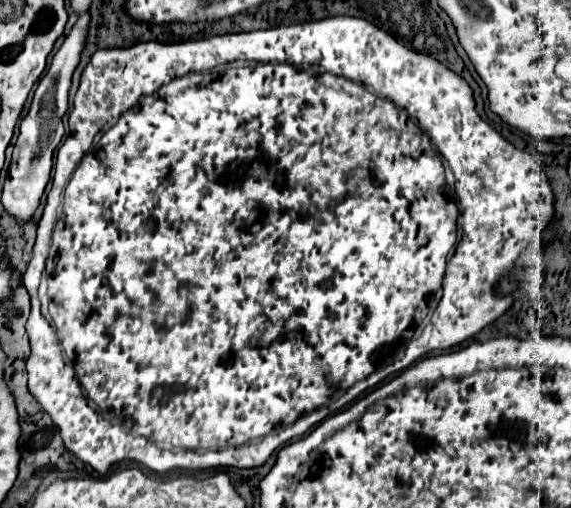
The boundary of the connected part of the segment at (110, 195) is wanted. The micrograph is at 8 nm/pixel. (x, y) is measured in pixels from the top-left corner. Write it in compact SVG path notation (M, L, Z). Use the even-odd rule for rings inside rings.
M331 16L331 18L323 18L323 20L315 20L315 22L307 22L307 24L295 24L295 26L279 26L279 28L269 28L269 30L253 30L253 32L241 32L241 34L223 34L223 36L211 36L211 38L203 38L203 40L189 40L189 42L175 42L175 44L161 44L161 42L141 42L141 44L135 44L135 46L131 46L131 48L119 48L119 50L97 50L97 52L95 52L95 54L93 54L93 56L91 56L91 62L89 62L89 64L87 64L87 68L85 68L85 70L83 70L83 76L81 76L81 84L79 84L79 90L77 90L77 94L75 94L75 100L73 100L73 110L71 110L71 114L69 114L69 134L67 134L67 138L65 138L65 140L63 140L63 144L61 144L61 148L59 148L59 152L57 152L57 162L55 162L55 174L53 174L53 186L51 186L51 190L49 190L49 194L47 194L47 204L45 204L45 210L43 210L43 218L41 218L41 220L39 220L39 228L37 228L37 235L36 235L36 240L35 240L35 248L33 248L33 258L31 258L31 262L29 262L29 266L27 266L27 270L25 270L25 274L23 274L23 286L25 286L25 288L27 288L27 292L29 292L29 294L31 294L31 314L29 314L29 320L27 320L27 326L25 326L25 328L27 328L27 334L29 334L29 340L31 340L31 354L29 354L29 358L27 358L27 372L29 372L29 392L31 392L31 394L33 394L33 398L35 398L35 400L37 400L37 402L39 402L39 404L41 404L41 406L43 406L43 410L45 410L45 412L47 412L47 414L49 414L49 416L51 416L51 420L53 420L53 424L55 424L55 426L57 426L57 428L59 428L59 432L61 432L61 438L63 438L63 444L65 444L65 448L67 448L67 450L69 450L69 452L73 452L73 454L75 454L75 456L77 456L77 458L79 458L79 460L81 460L81 462L85 462L85 464L89 464L89 466L91 466L91 468L93 468L93 470L97 470L97 472L99 472L99 474L105 474L105 472L107 472L107 470L109 470L109 466L111 466L111 464L115 464L115 463L117 463L117 462L121 462L121 460L125 460L125 458L127 458L127 460L131 460L131 461L133 461L133 462L135 462L135 463L138 463L138 464L139 464L139 465L141 465L141 466L144 466L144 467L147 467L147 468L151 468L151 470L152 470L152 471L153 471L153 472L155 472L155 473L158 473L158 474L166 474L166 473L169 473L169 472L171 472L171 471L172 471L172 470L175 470L175 469L177 469L177 468L178 468L178 469L183 469L183 470L205 470L205 468L215 468L215 466L233 466L233 468L257 468L257 466L263 466L263 464L265 464L265 462L267 462L267 458L269 458L269 456L271 456L271 454L273 454L273 450L277 450L277 448L279 448L279 446L283 446L283 444L287 444L287 442L291 442L291 440L293 440L293 438L299 438L299 436L273 436L273 434L275 434L275 432L273 432L273 426L293 426L293 424L297 424L297 426L315 426L315 424L319 424L319 422L321 422L321 420L323 420L323 418L327 418L327 416L331 416L331 414L333 414L333 412L337 412L337 410L341 410L341 408L343 408L343 406L345 406L345 404L349 404L349 402L353 402L353 400L355 400L355 398L357 398L357 396L359 396L359 394L363 394L363 392L365 392L365 390L369 390L369 388L373 388L373 386L377 386L377 384L380 384L380 383L381 383L381 382L382 382L382 381L383 381L383 380L385 380L385 378L387 378L387 376L389 376L389 374L395 374L395 372L401 372L401 370L405 370L405 368L409 368L409 366L411 366L411 364L413 364L413 362L417 362L417 360L419 360L419 358L421 358L421 356L425 356L425 354L429 354L429 352L433 352L433 350L443 350L443 348L451 348L451 346L455 346L455 344L461 344L461 342L463 342L463 340L467 340L467 338L469 338L469 336L473 336L473 334L477 334L477 332L479 332L479 330L482 330L482 329L483 329L483 326L485 326L485 324L491 324L491 322L494 322L494 321L495 321L495 320L497 320L497 318L499 318L499 316L501 316L501 314L503 314L503 312L505 312L505 310L509 310L509 308L511 308L511 306L513 306L513 302L515 302L515 300L519 300L519 298L523 298L523 296L535 296L535 294L536 294L536 300L540 300L540 299L541 299L541 296L543 296L543 292L542 292L542 290L543 290L543 284L545 284L545 278L547 278L547 264L545 264L545 256L543 256L543 232L545 232L545 228L547 228L547 226L549 226L549 224L551 224L551 220L553 220L553 216L555 216L555 196L553 196L553 188L551 188L551 184L549 184L549 178L547 178L547 174L545 174L545 172L543 172L543 168L541 168L541 166L539 166L539 164L537 164L537 162L535 162L535 160L533 160L533 156L531 156L531 154L529 154L529 152L523 152L523 150L517 150L517 148L515 148L515 146L513 146L513 144L509 144L509 142L507 142L507 140L505 140L505 138L503 138L503 136L501 136L501 134L499 134L499 132L495 132L495 130L493 130L493 128L491 128L491 126L489 126L489 124L487 124L487 122L483 122L483 120L481 120L481 118L479 118L479 114L477 114L477 112L475 112L475 98L473 98L473 90L471 90L471 86L469 86L469 84L467 84L467 82L465 82L465 80L463 80L463 78L461 78L461 76L457 76L457 74L455 74L455 72L451 72L451 70L449 70L449 68L445 68L445 66L443 66L443 64L441 64L441 62L439 62L439 60L435 60L435 58L431 58L431 56L427 56L427 54L419 54L419 52L413 52L413 50L407 50L407 48L405 48L405 46L401 46L401 44L399 44L399 42L397 42L397 40L395 40L395 38L393 38L393 36L389 36L389 34L387 34L387 32L383 32L383 30L379 30L379 28L377 28L377 26L373 26L373 24L371 24L371 22L367 22L367 20L363 20L363 18L353 18L353 16ZM460 214L461 214L461 226L463 226L463 234L461 234L461 242L459 242L459 246L457 246L457 250L455 250L455 254L453 254L453 258L451 258L451 260L449 260L449 264L447 264L447 254L449 254L449 252L451 252L451 248L453 248L453 244L455 244L455 238L457 238L457 226L455 226L455 224L457 224L457 216L459 216L459 215L460 215ZM521 251L528 251L528 256L529 256L529 257L530 257L530 259L531 259L531 266L527 266L527 267L522 267L522 266L520 266L520 265L519 265L519 257L520 257L520 256L521 256ZM47 256L49 256L49 260L51 260L51 262L49 262L49 264L51 264L51 266L49 266L49 278L47 278L47 282L49 282L49 290L47 290L47 296L49 296L49 300L51 300L51 302L53 302L53 304L55 304L55 306L57 306L57 310L55 310L55 312L53 312L53 314L51 314L51 316L53 316L53 326L55 326L55 328L53 328L53 326L51 326L51 324L49 324L49 322L47 322L47 318L43 318L43 314L41 314L41 310L39 310L39 308L41 308L41 302L39 302L39 298L37 298L37 286L39 286L39 280L41 280L41 274L43 274L43 272L44 272L44 270L45 270L45 264L46 264L46 260L47 260ZM503 280L517 280L517 290L515 290L515 292L511 292L511 294L507 294L507 296L501 296L501 294L497 294L497 286L499 286L499 284L501 284L501 282L503 282ZM441 282L443 282L443 296L441 296L441 302L439 302L439 306L437 306L437 308L435 308L435 312L433 312L433 316L431 316L431 320L429 320L429 324L427 324L427 326L425 326L425 328L421 328L421 324L423 324L423 320L425 320L425 318L427 318L427 314L429 314L429 310L431 310L431 302L433 302L433 298L435 298L435 294L437 294L437 290L439 290L439 286L441 286ZM385 360L389 360L389 364L387 364L387 366L385 366L385 368L381 368L381 364L383 364L383 362L385 362ZM335 392L337 392L337 394L339 394L339 392L341 392L341 398L333 398L333 402L327 402L327 400L329 400L329 398L331 398L331 396L333 396L333 394L335 394ZM85 394L87 394L87 398L91 398L91 400L93 400L93 402L95 402L95 404L97 404L97 406L99 406L99 408L103 408L103 410L107 410L107 412L109 412L109 416L111 416L111 420L105 420L105 418L103 418L103 416L101 416L101 414L99 414L99 412L97 412L97 410L93 410L93 408L89 408L89 404L87 404L87 398L85 398Z

